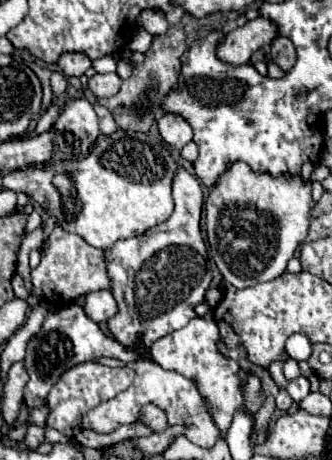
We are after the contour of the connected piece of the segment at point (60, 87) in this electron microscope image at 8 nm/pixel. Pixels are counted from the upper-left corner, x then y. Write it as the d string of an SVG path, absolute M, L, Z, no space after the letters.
M61 70L53 72L53 76L51 76L51 88L53 88L55 96L59 96L59 94L65 92L65 88L67 88L67 76Z

